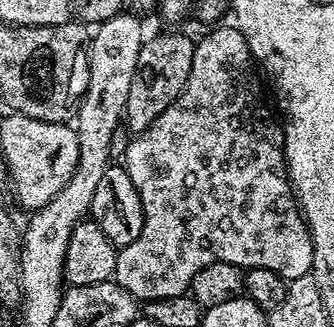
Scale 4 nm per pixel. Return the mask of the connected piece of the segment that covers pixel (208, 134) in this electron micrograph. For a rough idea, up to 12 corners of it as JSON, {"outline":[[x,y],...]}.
{"outline":[[235,25],[131,136],[144,210],[114,279],[312,271],[284,128]]}

